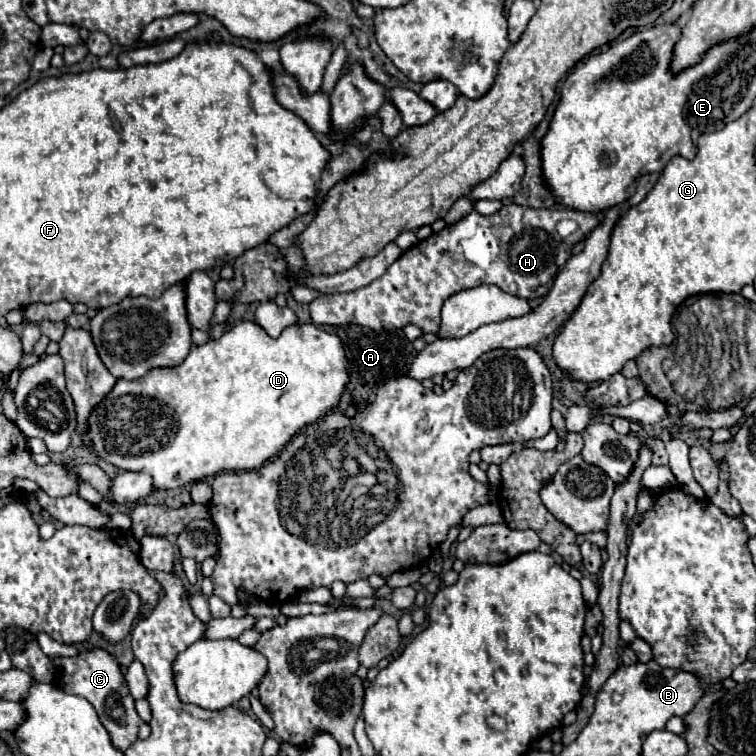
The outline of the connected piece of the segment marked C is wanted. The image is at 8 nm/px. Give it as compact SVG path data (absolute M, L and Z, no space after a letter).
M88 650L80 652L76 658L54 658L54 664L58 668L58 680L70 694L86 698L94 710L98 712L98 718L106 732L110 734L110 740L116 750L124 752L130 744L138 740L138 726L142 720L138 718L134 710L134 698L128 692L128 686L124 682L124 676L116 664L116 660L106 650Z

